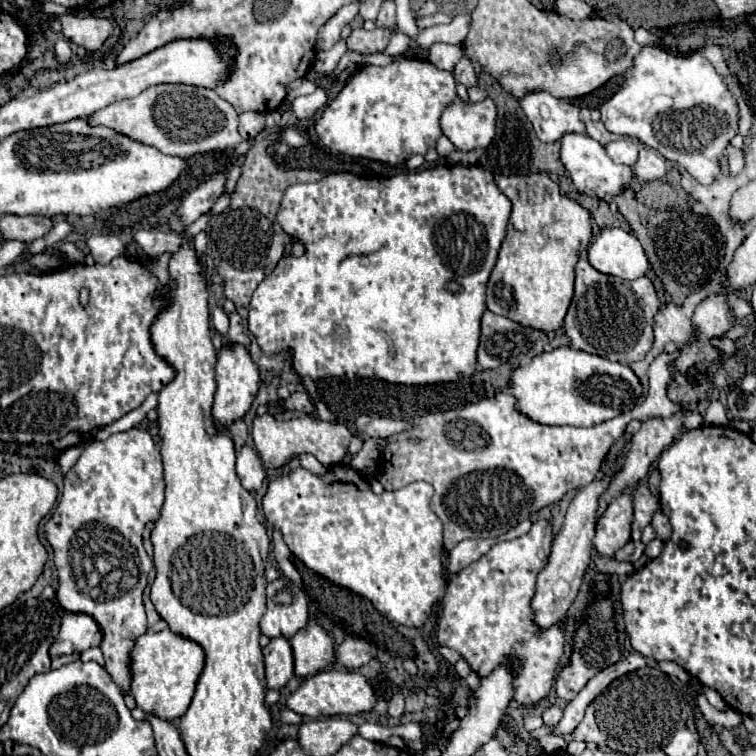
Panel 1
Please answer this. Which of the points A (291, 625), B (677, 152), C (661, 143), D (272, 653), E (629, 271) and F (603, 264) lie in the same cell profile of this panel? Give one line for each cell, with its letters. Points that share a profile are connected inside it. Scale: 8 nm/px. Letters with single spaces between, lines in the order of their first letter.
A
B C
D
E F

